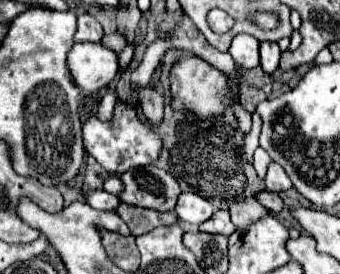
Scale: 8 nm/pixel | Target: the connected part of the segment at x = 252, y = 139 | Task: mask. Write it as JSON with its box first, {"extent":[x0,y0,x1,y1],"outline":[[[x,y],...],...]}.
{"extent":[243,113,261,163],"outline":[[[253,113],[253,127],[243,139],[243,157],[251,163],[253,161],[253,151],[259,147],[259,131],[261,131],[261,119],[257,113]]]}

